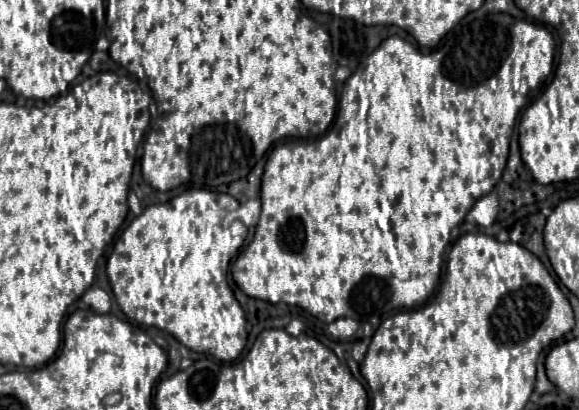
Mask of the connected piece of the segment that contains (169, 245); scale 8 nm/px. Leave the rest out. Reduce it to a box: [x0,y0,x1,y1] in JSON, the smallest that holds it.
[107,189,247,363]

